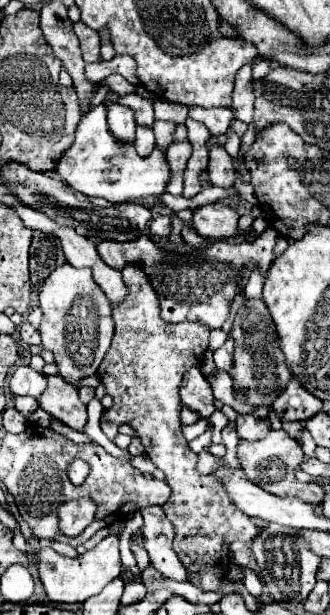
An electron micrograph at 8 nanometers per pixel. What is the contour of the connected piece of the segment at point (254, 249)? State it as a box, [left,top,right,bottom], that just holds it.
[96,228,276,328]

